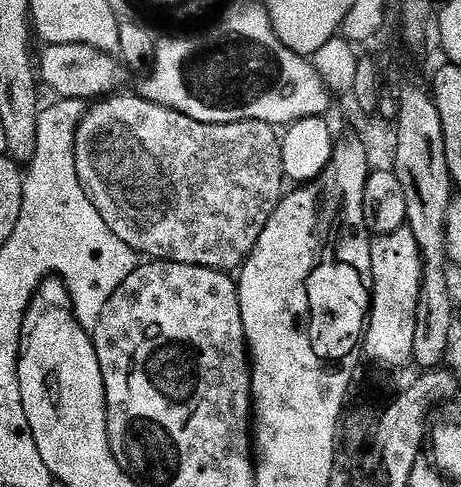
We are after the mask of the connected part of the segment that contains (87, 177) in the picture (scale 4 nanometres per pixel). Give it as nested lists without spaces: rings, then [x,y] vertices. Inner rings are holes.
[[[106,94],[85,109],[74,133],[78,181],[112,234],[146,258],[234,270],[246,259],[264,222],[284,195],[282,142],[275,125],[259,120],[196,122],[141,94]]]

